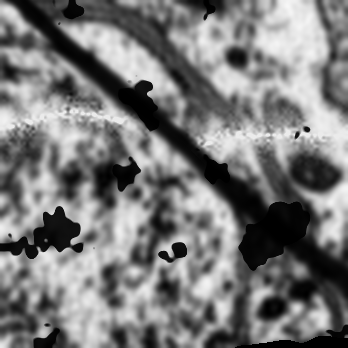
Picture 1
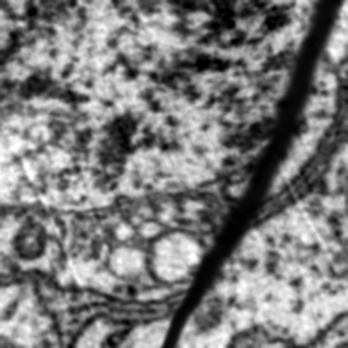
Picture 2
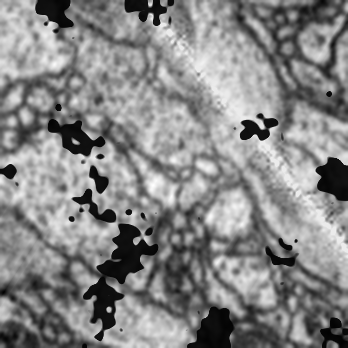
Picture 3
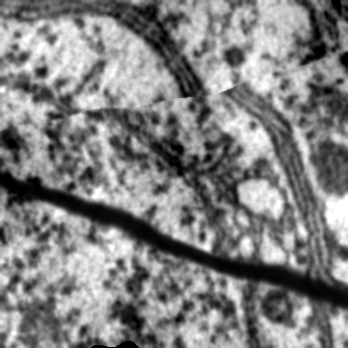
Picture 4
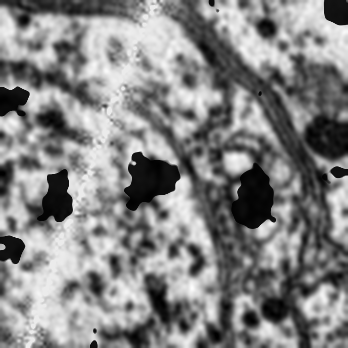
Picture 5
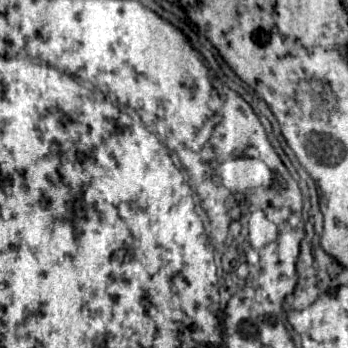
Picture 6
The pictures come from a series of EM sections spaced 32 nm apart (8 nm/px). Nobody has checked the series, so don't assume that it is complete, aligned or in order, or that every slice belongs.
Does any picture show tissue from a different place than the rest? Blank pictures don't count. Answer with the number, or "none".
3

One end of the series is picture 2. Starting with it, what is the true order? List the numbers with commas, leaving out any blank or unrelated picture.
2, 4, 6, 1, 5

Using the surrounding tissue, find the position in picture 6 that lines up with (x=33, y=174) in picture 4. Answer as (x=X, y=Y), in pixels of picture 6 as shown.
(x=20, y=159)

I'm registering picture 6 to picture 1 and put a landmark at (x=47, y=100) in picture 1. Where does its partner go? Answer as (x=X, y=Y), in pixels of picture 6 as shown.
(x=35, y=122)

